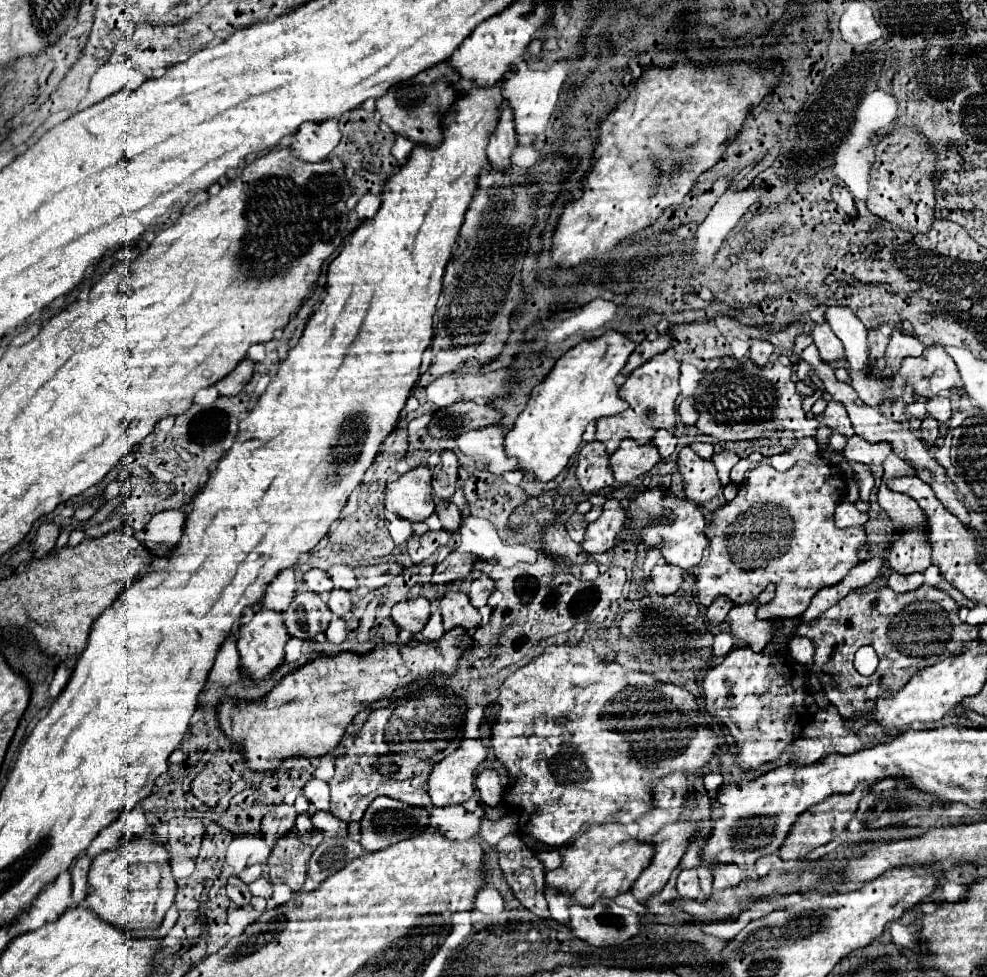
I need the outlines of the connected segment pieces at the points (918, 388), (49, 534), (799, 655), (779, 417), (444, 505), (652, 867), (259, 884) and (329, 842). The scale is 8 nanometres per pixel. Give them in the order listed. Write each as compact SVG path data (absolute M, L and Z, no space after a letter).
M927 346L925 352L919 358L905 358L903 364L891 376L891 380L889 378L881 378L881 382L883 382L883 402L877 406L877 410L881 414L885 414L893 406L893 392L899 386L911 386L923 398L933 398L933 396L937 396L943 390L951 390L951 388L959 388L961 386L959 370L957 370L953 358L945 352L943 346Z
M41 524L37 530L37 536L35 536L35 542L33 542L33 558L47 556L53 550L59 532L61 530L55 524Z
M793 636L793 640L789 642L789 652L791 658L795 658L795 662L807 666L807 670L813 666L813 654L815 654L815 642L811 642L809 638L799 638Z
M731 356L721 358L721 364L723 366L719 366L717 370L703 374L699 388L693 394L699 412L699 418L693 426L695 430L723 442L763 438L765 432L777 428L801 432L805 436L815 436L817 428L811 428L801 408L803 398L795 390L793 382L795 364L789 360L789 356L779 356L775 364L767 366L755 366L755 362L751 360L741 362Z
M439 500L437 508L435 508L435 514L439 516L443 528L449 530L449 532L455 532L461 526L461 512L453 502L441 502Z
M679 820L663 826L651 838L655 844L655 856L633 884L633 894L639 902L645 902L653 892L659 892L667 884L671 872L677 868L689 844L693 842L695 832L697 824L693 820Z
M259 878L255 884L249 884L249 890L253 896L261 896L265 900L273 896L273 884L267 878Z
M329 836L315 850L309 860L307 874L313 882L323 882L335 870L345 868L351 860L365 854L365 848L349 836Z

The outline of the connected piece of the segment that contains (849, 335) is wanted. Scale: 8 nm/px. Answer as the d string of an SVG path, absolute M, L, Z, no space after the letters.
M829 306L825 310L825 320L831 324L833 332L845 346L847 362L853 370L863 370L867 366L867 328L863 322L843 306Z

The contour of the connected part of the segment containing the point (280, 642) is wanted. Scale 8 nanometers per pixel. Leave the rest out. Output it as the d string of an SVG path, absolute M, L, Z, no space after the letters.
M261 606L253 618L241 626L237 648L241 666L251 678L263 678L271 674L283 662L283 646L287 640L287 628L283 614Z

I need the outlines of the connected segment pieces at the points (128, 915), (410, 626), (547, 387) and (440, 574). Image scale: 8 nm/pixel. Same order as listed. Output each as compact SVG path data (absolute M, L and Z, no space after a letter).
M147 832L143 836L127 836L121 840L119 848L97 854L93 858L93 864L89 870L89 886L91 886L91 890L85 898L87 906L99 918L103 918L105 922L111 922L115 926L121 926L131 936L147 936L145 930L153 930L153 928L161 926L163 916L169 910L171 902L175 900L175 892L177 892L177 886L175 886L175 880L173 880L171 868L169 868L169 852L163 844L155 842L151 832Z
M419 596L419 598L409 598L409 600L403 600L403 602L397 602L393 606L393 622L403 628L403 630L409 630L411 634L419 634L423 630L423 626L427 624L429 620L429 600Z
M607 330L603 336L583 340L565 352L541 384L533 388L525 410L505 436L505 454L519 458L519 468L523 472L533 472L537 480L553 480L581 446L581 436L589 422L619 414L627 408L615 378L621 374L633 350L635 342L627 334Z
M451 552L441 564L435 566L431 584L445 584L445 582L453 582L453 580L463 580L469 574L475 560L477 560L477 556L473 556L473 554L469 558L469 554Z

